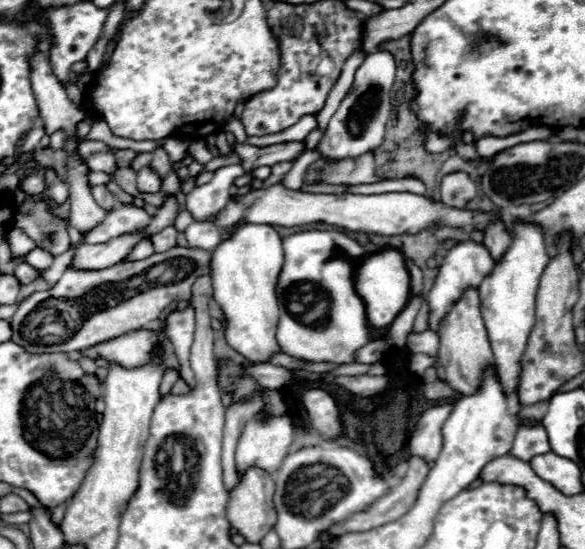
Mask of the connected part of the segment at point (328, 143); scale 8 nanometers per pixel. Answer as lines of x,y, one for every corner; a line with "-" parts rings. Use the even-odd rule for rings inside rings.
371,52
365,56
361,68
355,72
353,88
349,88
345,100
333,114
329,126
323,132
321,142
317,144
317,152
323,160
337,162
337,160
357,160
357,156
363,154
375,154
381,146
385,124
389,120
391,112
391,86
395,80
395,60
389,52
-
353,108
353,120
349,118
349,112

